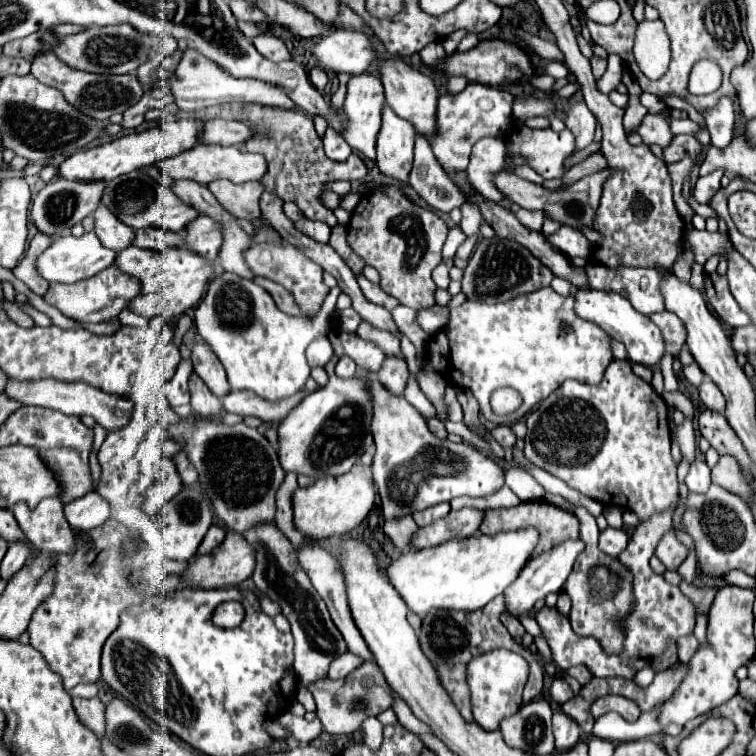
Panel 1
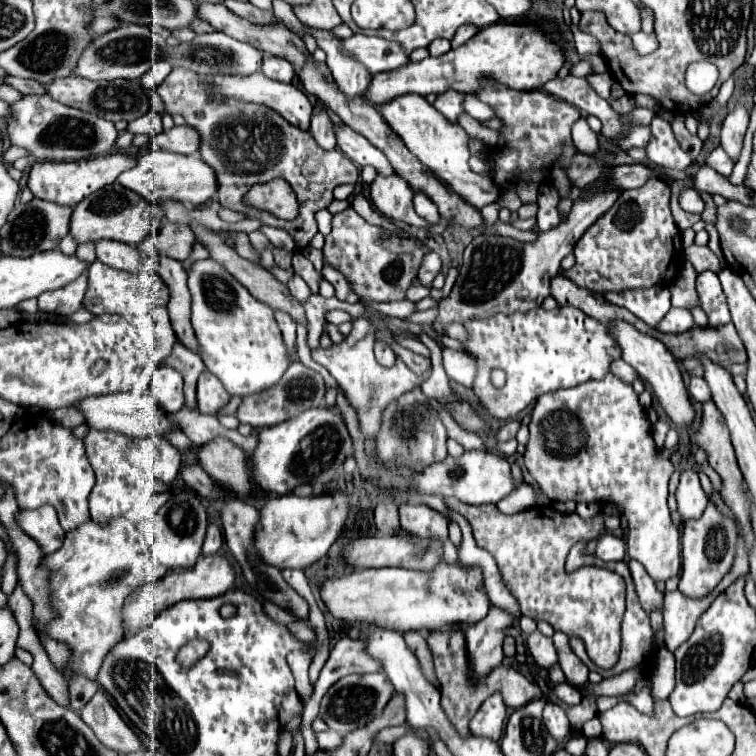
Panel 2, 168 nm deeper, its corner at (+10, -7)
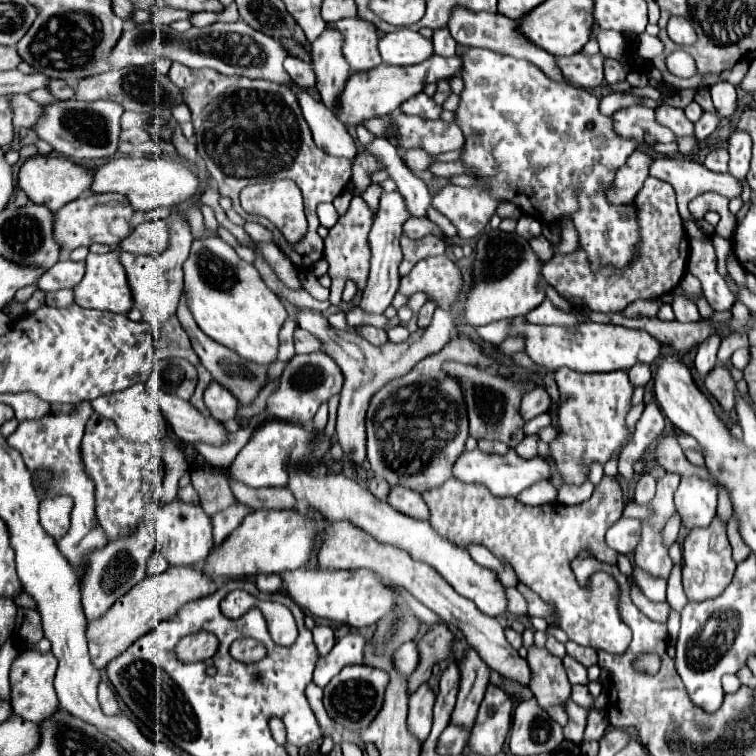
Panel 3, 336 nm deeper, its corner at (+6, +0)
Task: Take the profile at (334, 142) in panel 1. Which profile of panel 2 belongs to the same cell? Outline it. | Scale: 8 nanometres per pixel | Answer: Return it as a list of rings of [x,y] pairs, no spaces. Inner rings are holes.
[[[324,110],[324,112],[320,112],[318,116],[314,116],[314,118],[312,118],[312,124],[310,124],[310,134],[312,134],[314,142],[316,142],[322,150],[330,152],[330,150],[334,150],[334,148],[336,148],[332,122],[330,122],[330,118],[328,118],[326,110]]]

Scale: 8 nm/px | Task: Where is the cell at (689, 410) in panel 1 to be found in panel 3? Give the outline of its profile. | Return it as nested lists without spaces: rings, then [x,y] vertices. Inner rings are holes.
[[[642,473],[640,479],[636,481],[636,489],[634,489],[634,501],[636,503],[646,503],[654,497],[656,493],[656,481],[650,473]]]

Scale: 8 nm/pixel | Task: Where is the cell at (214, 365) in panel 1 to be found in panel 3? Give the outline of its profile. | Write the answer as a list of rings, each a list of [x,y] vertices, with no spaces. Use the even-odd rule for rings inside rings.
[[[212,381],[210,387],[206,389],[204,403],[206,403],[206,407],[210,409],[210,415],[216,421],[228,421],[228,419],[236,417],[238,399],[228,389],[224,389],[222,385],[218,385],[216,381]]]

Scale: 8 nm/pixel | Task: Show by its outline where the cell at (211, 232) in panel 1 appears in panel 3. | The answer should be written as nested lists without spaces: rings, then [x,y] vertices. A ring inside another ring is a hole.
[[[144,221],[134,227],[134,231],[118,243],[122,251],[140,255],[158,255],[168,243],[168,223],[166,221]]]

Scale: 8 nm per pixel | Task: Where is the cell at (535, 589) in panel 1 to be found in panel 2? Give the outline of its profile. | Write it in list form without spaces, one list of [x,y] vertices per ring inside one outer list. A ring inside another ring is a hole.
[[[492,606],[490,612],[476,624],[466,628],[466,644],[470,654],[470,664],[478,676],[486,676],[490,668],[498,666],[504,660],[502,640],[506,636],[506,628],[514,626],[516,616],[510,610]]]

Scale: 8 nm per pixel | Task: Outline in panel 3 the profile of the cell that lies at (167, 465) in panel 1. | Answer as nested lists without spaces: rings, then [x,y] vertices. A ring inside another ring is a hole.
[[[138,383],[124,391],[94,399],[92,407],[98,415],[116,421],[122,437],[130,437],[130,441],[150,441],[168,435],[168,425],[160,409],[148,405],[152,401],[146,395],[144,383]]]

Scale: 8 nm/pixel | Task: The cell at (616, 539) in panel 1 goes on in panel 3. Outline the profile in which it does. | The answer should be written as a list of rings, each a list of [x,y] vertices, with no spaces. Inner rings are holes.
[[[620,517],[618,523],[614,523],[608,533],[606,533],[606,543],[608,547],[616,549],[622,555],[632,553],[638,543],[640,543],[640,531],[642,531],[642,521],[640,519],[628,519]]]

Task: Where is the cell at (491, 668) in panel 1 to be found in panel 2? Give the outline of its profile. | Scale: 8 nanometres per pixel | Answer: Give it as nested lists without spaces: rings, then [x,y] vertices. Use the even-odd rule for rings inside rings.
[[[494,692],[490,698],[482,702],[474,718],[470,720],[470,732],[474,736],[484,736],[492,740],[500,740],[506,722],[506,704],[500,692]]]

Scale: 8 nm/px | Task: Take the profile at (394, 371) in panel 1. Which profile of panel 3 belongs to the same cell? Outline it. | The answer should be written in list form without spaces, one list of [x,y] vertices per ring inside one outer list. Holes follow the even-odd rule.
[[[360,325],[360,327],[356,327],[354,331],[356,331],[360,337],[364,337],[366,341],[370,341],[372,345],[382,345],[382,343],[386,343],[386,339],[388,339],[388,335],[386,335],[384,329],[370,327],[370,325]]]

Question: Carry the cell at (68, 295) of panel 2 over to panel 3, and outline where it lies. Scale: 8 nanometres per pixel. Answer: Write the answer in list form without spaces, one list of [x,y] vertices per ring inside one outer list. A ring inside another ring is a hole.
[[[70,259],[68,261],[58,261],[46,273],[42,273],[42,277],[36,281],[36,285],[44,293],[66,289],[66,287],[72,289],[84,277],[84,269],[86,269],[84,261],[70,261]]]

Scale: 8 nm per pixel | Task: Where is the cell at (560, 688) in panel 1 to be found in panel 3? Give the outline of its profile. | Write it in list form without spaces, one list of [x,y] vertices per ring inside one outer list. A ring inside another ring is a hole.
[[[574,685],[572,687],[572,701],[584,709],[592,709],[592,705],[594,705],[594,697],[590,695],[586,685]]]

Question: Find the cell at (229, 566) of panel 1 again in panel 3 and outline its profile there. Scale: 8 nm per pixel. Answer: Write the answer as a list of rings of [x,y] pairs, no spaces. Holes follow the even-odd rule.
[[[170,567],[168,571],[146,577],[138,585],[134,585],[126,595],[122,595],[102,617],[86,623],[86,639],[90,659],[96,669],[104,669],[112,659],[116,659],[126,647],[130,647],[144,633],[152,631],[158,623],[168,621],[178,613],[182,605],[188,601],[196,601],[208,597],[216,591],[216,583],[202,575],[196,567]]]

